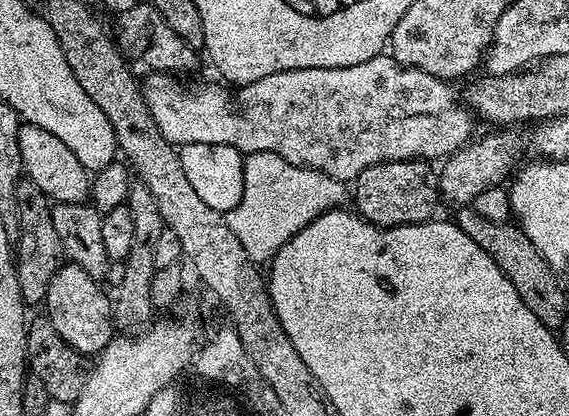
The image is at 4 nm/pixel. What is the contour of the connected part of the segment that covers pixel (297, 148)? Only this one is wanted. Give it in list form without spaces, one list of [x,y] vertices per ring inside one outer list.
[[[381,53],[370,57],[370,61],[362,61],[358,65],[346,65],[345,67],[315,67],[314,69],[298,69],[297,71],[279,71],[270,73],[270,77],[262,77],[253,83],[237,86],[235,90],[231,86],[224,87],[183,87],[175,74],[152,73],[148,80],[143,80],[142,90],[144,100],[154,117],[154,125],[166,137],[166,141],[177,148],[186,145],[230,145],[235,151],[244,155],[250,153],[278,153],[286,161],[290,161],[299,167],[309,167],[315,171],[326,173],[334,177],[339,183],[348,185],[356,180],[362,173],[362,169],[370,169],[370,165],[378,165],[386,161],[402,161],[403,159],[423,159],[425,161],[443,161],[455,153],[458,148],[473,138],[472,122],[474,116],[467,106],[456,96],[456,91],[451,82],[439,79],[428,73],[422,73],[413,67],[404,67],[391,54]]]

